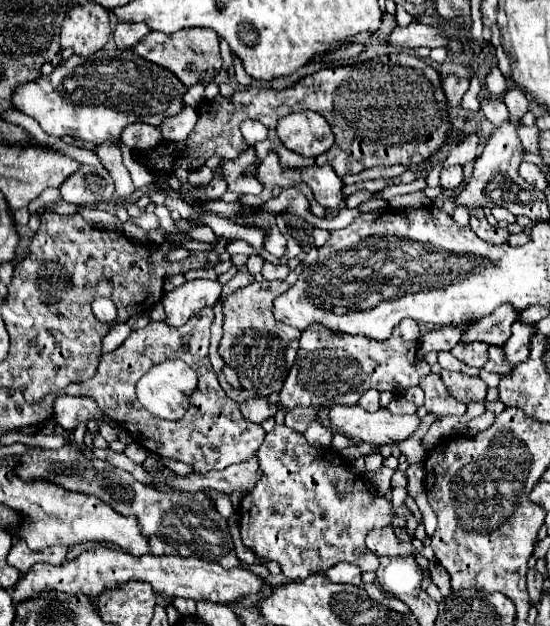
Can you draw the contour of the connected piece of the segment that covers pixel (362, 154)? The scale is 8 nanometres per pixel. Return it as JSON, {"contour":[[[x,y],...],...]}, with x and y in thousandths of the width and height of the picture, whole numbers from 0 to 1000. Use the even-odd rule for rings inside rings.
{"contour":[[[735,81],[695,88],[662,101],[582,110],[578,117],[556,120],[531,139],[509,145],[491,139],[444,139],[433,142],[422,158],[393,152],[385,161],[360,168],[360,187],[360,200],[338,225],[295,225],[295,232],[269,244],[247,244],[251,254],[276,267],[280,276],[302,280],[313,280],[324,267],[353,273],[367,267],[385,248],[425,254],[444,238],[451,238],[451,228],[436,212],[436,196],[444,190],[473,190],[473,196],[487,203],[491,216],[484,225],[462,232],[469,257],[476,257],[487,241],[502,238],[513,264],[520,267],[600,260],[607,273],[625,283],[687,264],[705,267],[720,260],[767,260],[785,251],[789,238],[804,235],[818,212],[815,161],[804,145],[800,117],[778,94],[764,94]],[[549,174],[578,177],[607,212],[607,232],[589,248],[571,254],[556,254],[520,238],[502,216],[502,196],[513,187]]]}

